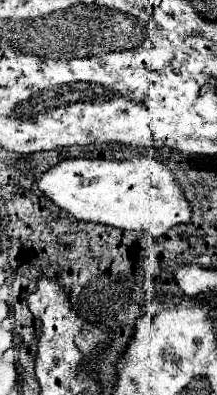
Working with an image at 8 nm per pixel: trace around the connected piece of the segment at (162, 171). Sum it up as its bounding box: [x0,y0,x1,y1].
[37,158,191,238]

